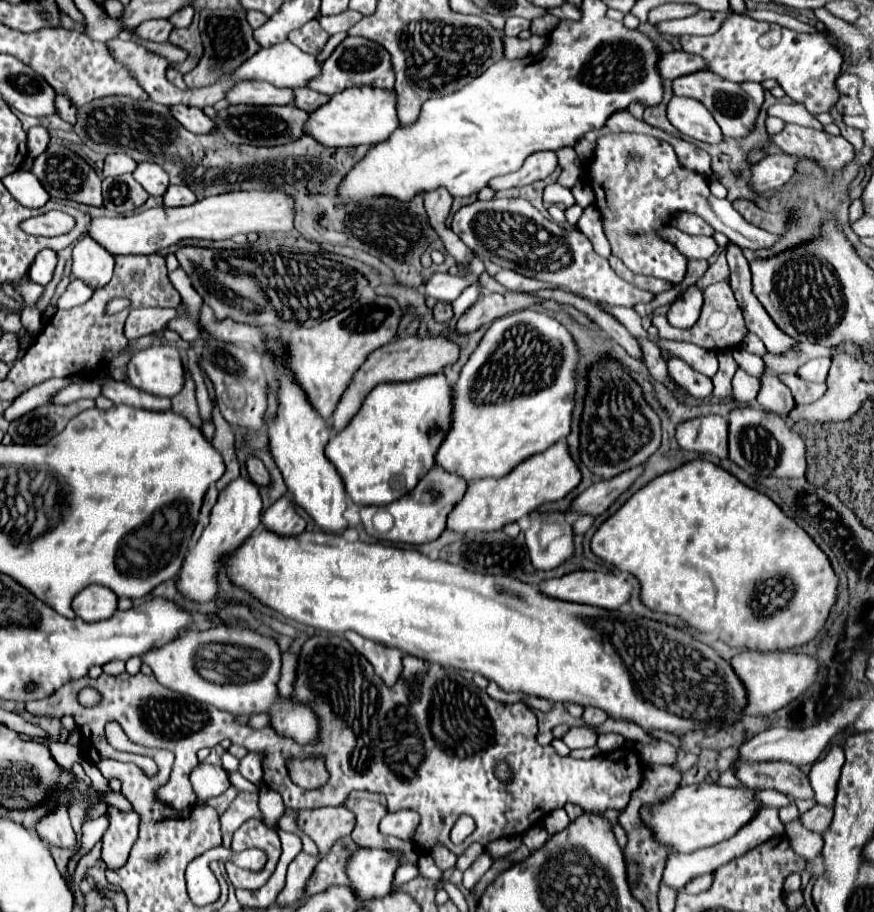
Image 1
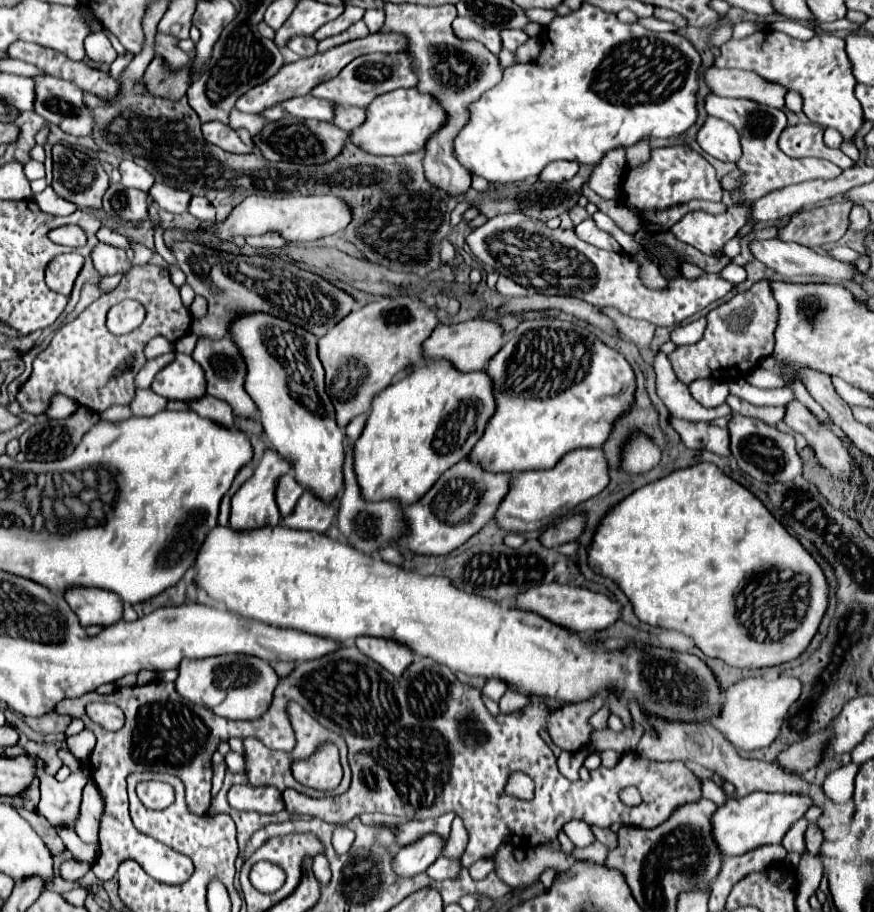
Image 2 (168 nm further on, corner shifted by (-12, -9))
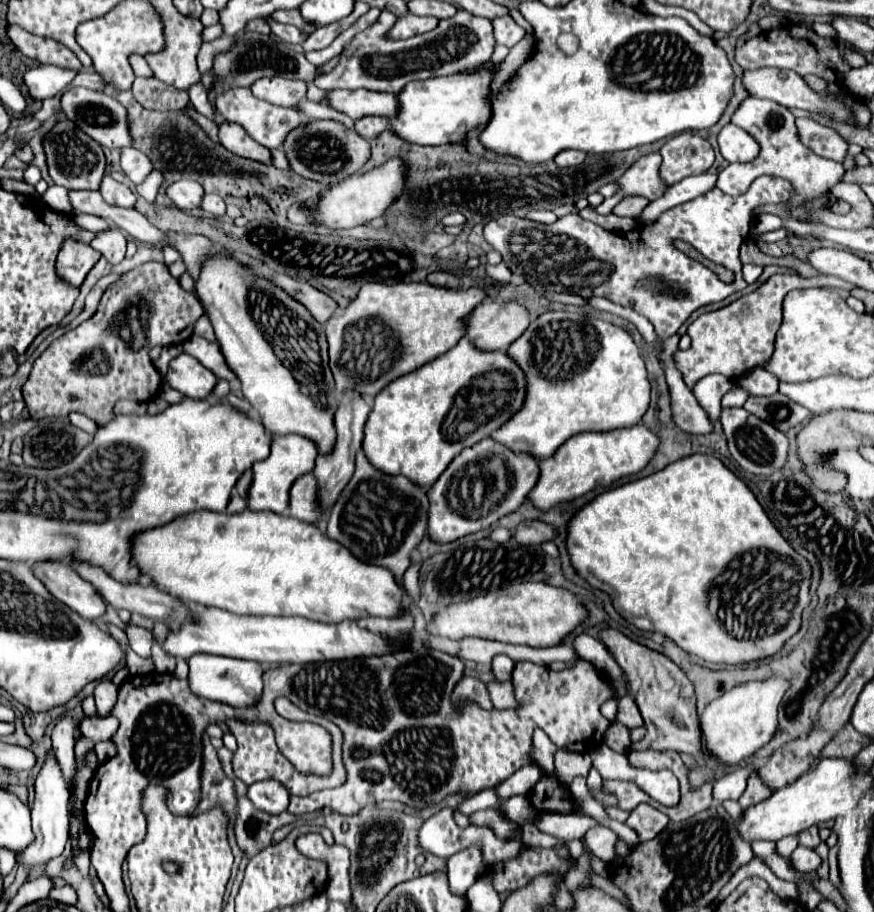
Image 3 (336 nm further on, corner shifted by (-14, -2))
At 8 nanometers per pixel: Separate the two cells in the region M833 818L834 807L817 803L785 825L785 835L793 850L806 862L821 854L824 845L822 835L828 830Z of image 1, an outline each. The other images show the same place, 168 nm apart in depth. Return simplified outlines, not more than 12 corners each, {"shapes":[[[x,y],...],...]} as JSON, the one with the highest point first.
{"shapes":[[[817,803],[800,818],[809,830],[823,835],[834,807]],[[800,817],[785,825],[793,850],[806,862],[821,854],[823,836]]]}

